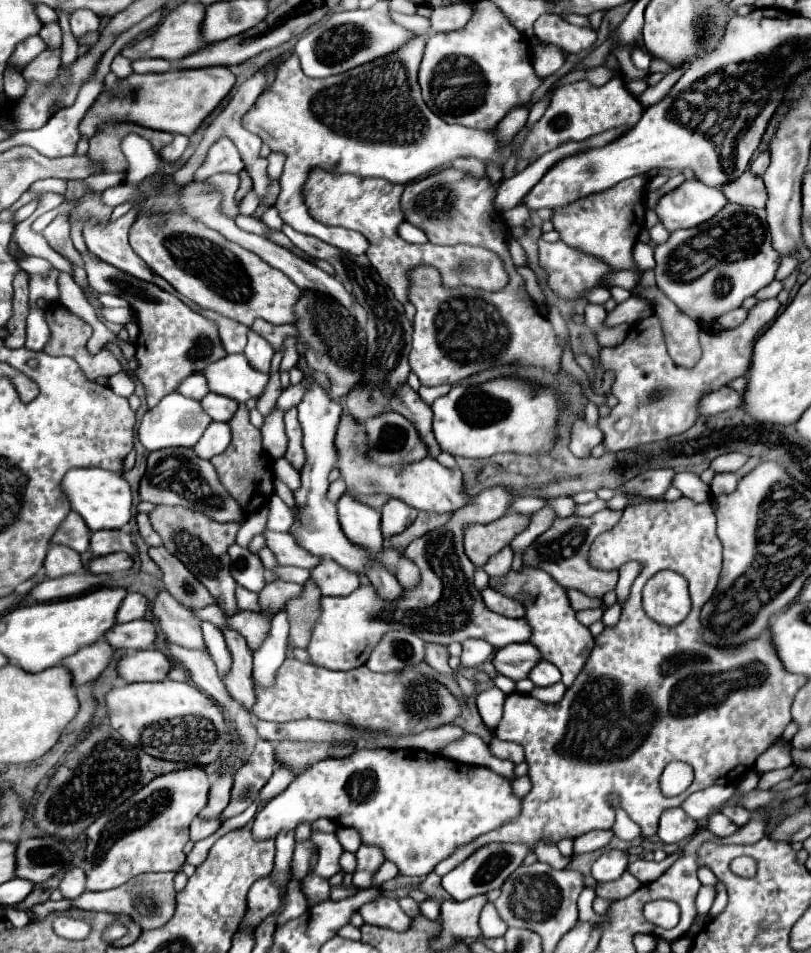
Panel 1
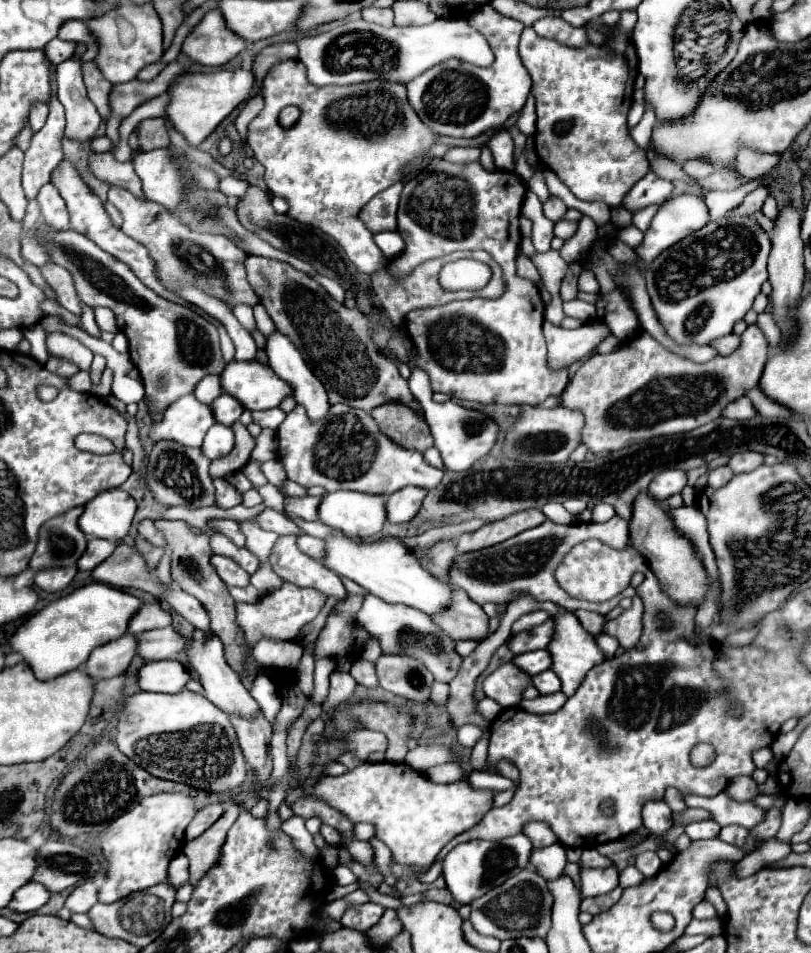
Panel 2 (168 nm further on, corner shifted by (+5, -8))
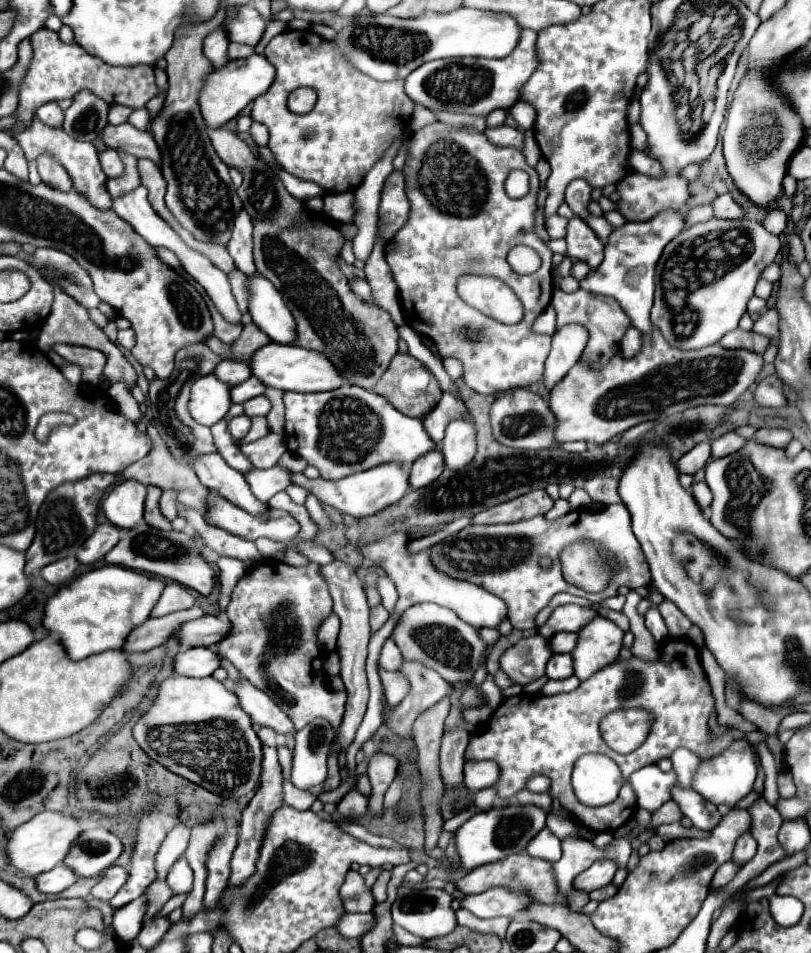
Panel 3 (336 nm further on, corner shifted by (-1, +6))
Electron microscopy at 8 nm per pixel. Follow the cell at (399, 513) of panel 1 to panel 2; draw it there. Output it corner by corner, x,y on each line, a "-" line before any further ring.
403,487
401,491
389,495
385,499
385,511
387,511
387,521
393,525
409,523
413,515
421,509
421,501
427,495
427,491
421,491
417,487

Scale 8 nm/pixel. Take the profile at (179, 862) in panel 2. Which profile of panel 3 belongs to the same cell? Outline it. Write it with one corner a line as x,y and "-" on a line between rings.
179,859
169,875
167,875
167,885
171,885
171,891
173,895
183,895
183,893
189,893
191,887
193,887
193,871
189,867
189,863
185,859

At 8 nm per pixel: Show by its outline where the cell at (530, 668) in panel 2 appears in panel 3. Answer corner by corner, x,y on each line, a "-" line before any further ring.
557,633
551,639
551,647
555,653
571,653
577,645
579,633

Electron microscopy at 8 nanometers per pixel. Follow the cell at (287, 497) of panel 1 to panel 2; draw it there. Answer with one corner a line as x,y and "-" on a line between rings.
283,481
283,485
281,485
281,493
285,495
285,497
291,497
291,499
295,499
295,497
305,497
307,495
307,491
301,487
301,485
297,485
297,483
293,483
293,481

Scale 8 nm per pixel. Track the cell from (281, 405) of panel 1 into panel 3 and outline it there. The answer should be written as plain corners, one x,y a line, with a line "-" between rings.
265,395
253,397
249,401
243,403
243,409
247,413
247,417
257,417
257,415
267,415
271,411
271,401

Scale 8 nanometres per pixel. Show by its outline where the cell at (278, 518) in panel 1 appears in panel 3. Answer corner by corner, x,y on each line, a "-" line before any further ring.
381,577
379,583
377,583
377,589
381,593
383,607
393,615
395,613
395,603
397,603
397,589
395,589
395,585
389,581
389,577

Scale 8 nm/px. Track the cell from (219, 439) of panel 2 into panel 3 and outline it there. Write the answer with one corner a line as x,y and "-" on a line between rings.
239,415
229,421
229,433
233,435
233,439
243,439
249,427
251,427
251,419
247,415

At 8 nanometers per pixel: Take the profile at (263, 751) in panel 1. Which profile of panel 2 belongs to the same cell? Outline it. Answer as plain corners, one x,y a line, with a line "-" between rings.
231,803
227,807
227,811
203,835
199,835
193,841
187,841
183,853
191,861
191,867
189,867
191,885
195,885
203,877
203,873
211,869
213,863
217,863
217,855
219,855
221,843
225,841
225,835
229,831
229,827
235,823
235,819
239,817
241,811
243,811
241,805

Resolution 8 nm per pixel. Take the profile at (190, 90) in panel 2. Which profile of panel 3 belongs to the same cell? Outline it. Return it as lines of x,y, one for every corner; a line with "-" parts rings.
257,53
251,57
245,57
245,59
229,61
223,69
215,69
207,77
203,93
199,97
199,105
201,105
205,123
209,127
223,127
227,121
235,119
253,99
267,93
267,89
271,87
273,81
275,81
275,67
267,61
265,55
257,55

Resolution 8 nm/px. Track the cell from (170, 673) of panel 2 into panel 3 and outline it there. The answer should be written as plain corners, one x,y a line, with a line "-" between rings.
195,647
175,657
175,673
187,677
209,677
221,667
221,657
211,647

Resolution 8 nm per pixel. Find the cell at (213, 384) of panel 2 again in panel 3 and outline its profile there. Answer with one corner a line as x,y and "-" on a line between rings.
221,361
213,371
221,381
227,381
229,385
239,385
251,377
251,367
243,361

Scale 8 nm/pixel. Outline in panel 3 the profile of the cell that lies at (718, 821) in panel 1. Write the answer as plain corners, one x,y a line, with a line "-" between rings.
673,785
671,799
679,805
681,813
693,821
693,827
697,829
713,831
721,821
721,813
717,811
717,807
709,801
703,801
703,797
699,797
699,793
695,793
693,789

